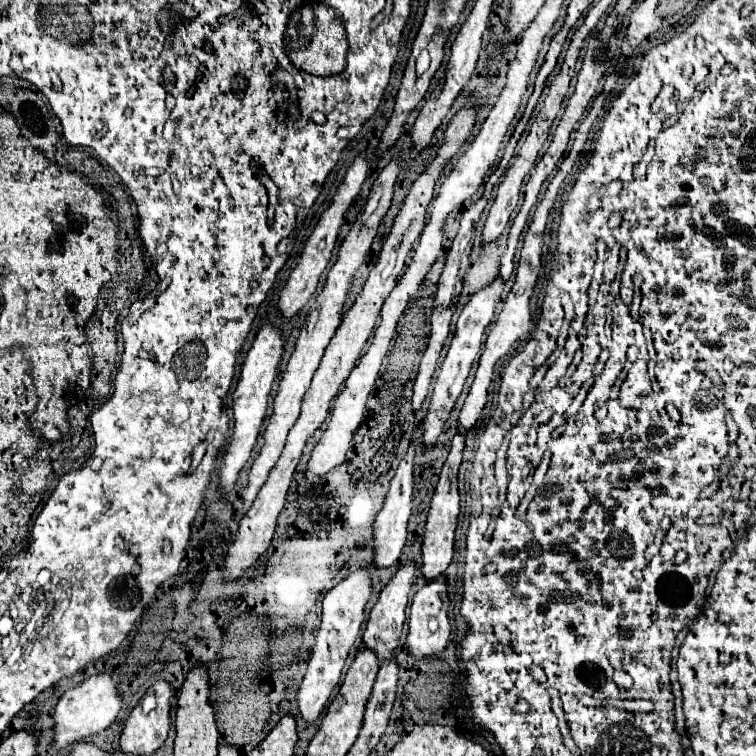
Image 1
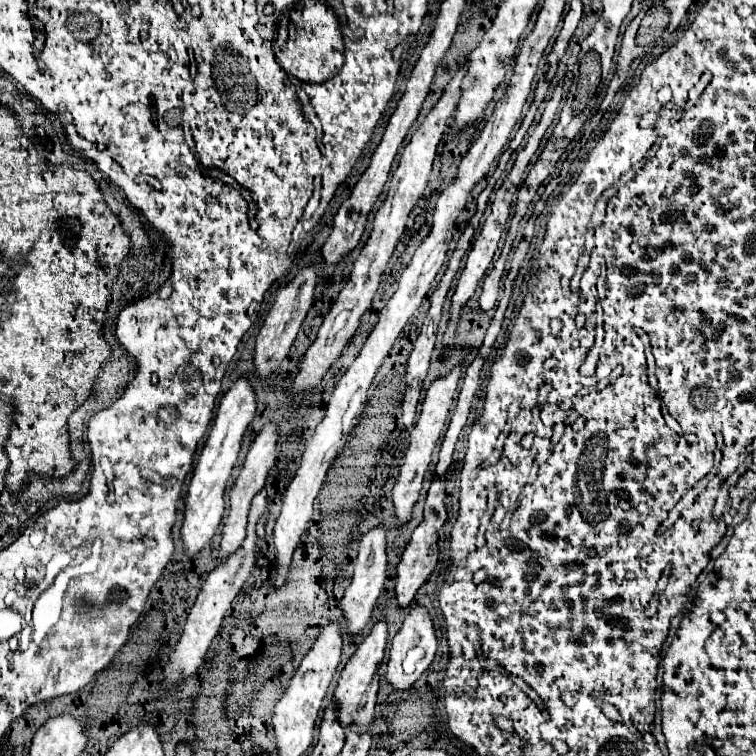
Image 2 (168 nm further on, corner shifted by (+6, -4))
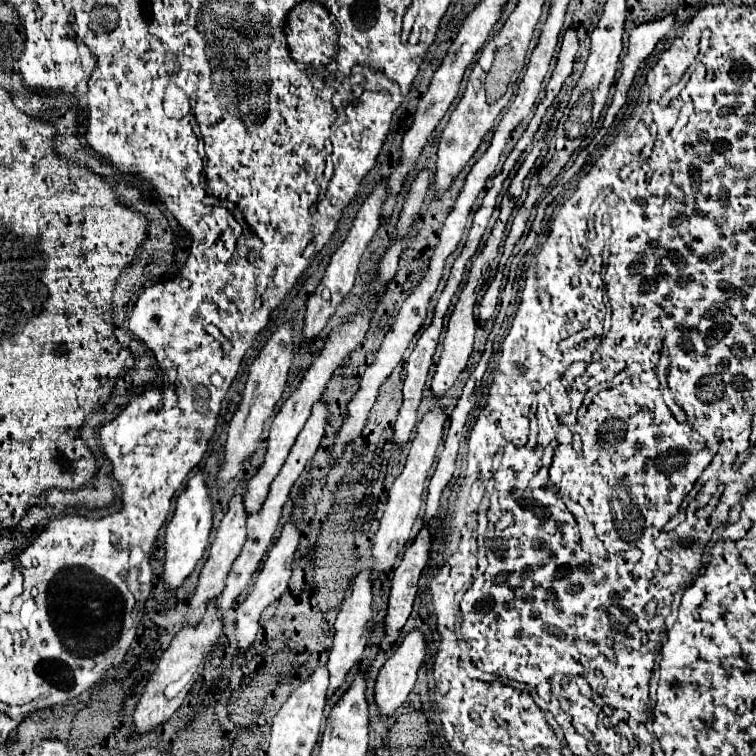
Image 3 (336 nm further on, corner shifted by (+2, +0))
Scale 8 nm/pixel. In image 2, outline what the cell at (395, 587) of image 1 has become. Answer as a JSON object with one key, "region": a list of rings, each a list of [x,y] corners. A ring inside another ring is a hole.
{"region":[[[375,623],[371,633],[363,639],[355,655],[349,659],[345,669],[341,671],[341,679],[337,683],[337,689],[333,693],[333,701],[337,705],[337,721],[343,727],[355,725],[359,733],[367,731],[367,727],[373,721],[373,709],[375,709],[375,699],[377,699],[377,689],[379,689],[379,671],[381,671],[381,661],[385,657],[385,645],[387,645],[387,625],[385,623]]]}

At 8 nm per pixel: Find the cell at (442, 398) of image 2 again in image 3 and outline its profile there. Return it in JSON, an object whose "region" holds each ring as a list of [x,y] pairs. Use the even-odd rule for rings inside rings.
{"region":[[[441,407],[427,411],[425,417],[417,425],[417,433],[415,433],[415,439],[411,443],[411,451],[409,451],[407,461],[405,461],[405,469],[401,471],[401,475],[395,479],[395,483],[389,489],[389,501],[385,505],[385,513],[381,517],[379,531],[373,539],[373,557],[375,557],[375,567],[371,573],[373,579],[381,571],[389,571],[393,567],[399,551],[405,547],[405,543],[411,537],[411,529],[413,529],[417,515],[419,515],[419,509],[421,509],[425,481],[429,477],[429,469],[435,461],[435,451],[437,451],[441,437],[443,437],[443,425],[445,425],[445,411]]]}

